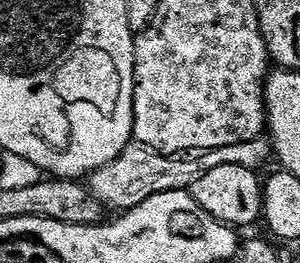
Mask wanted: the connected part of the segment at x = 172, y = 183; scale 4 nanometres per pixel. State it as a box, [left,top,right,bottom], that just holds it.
[88,137,272,213]

